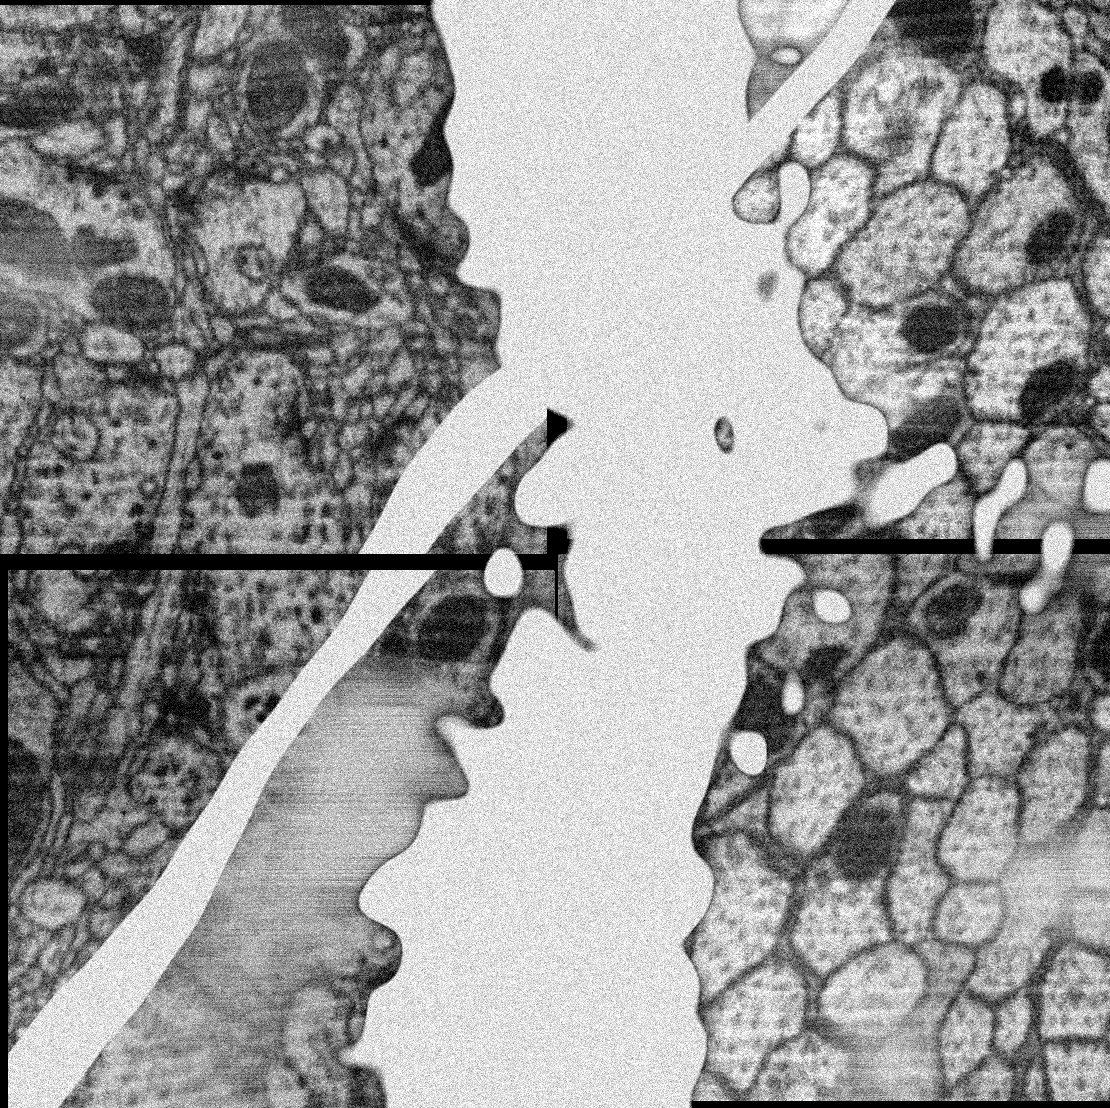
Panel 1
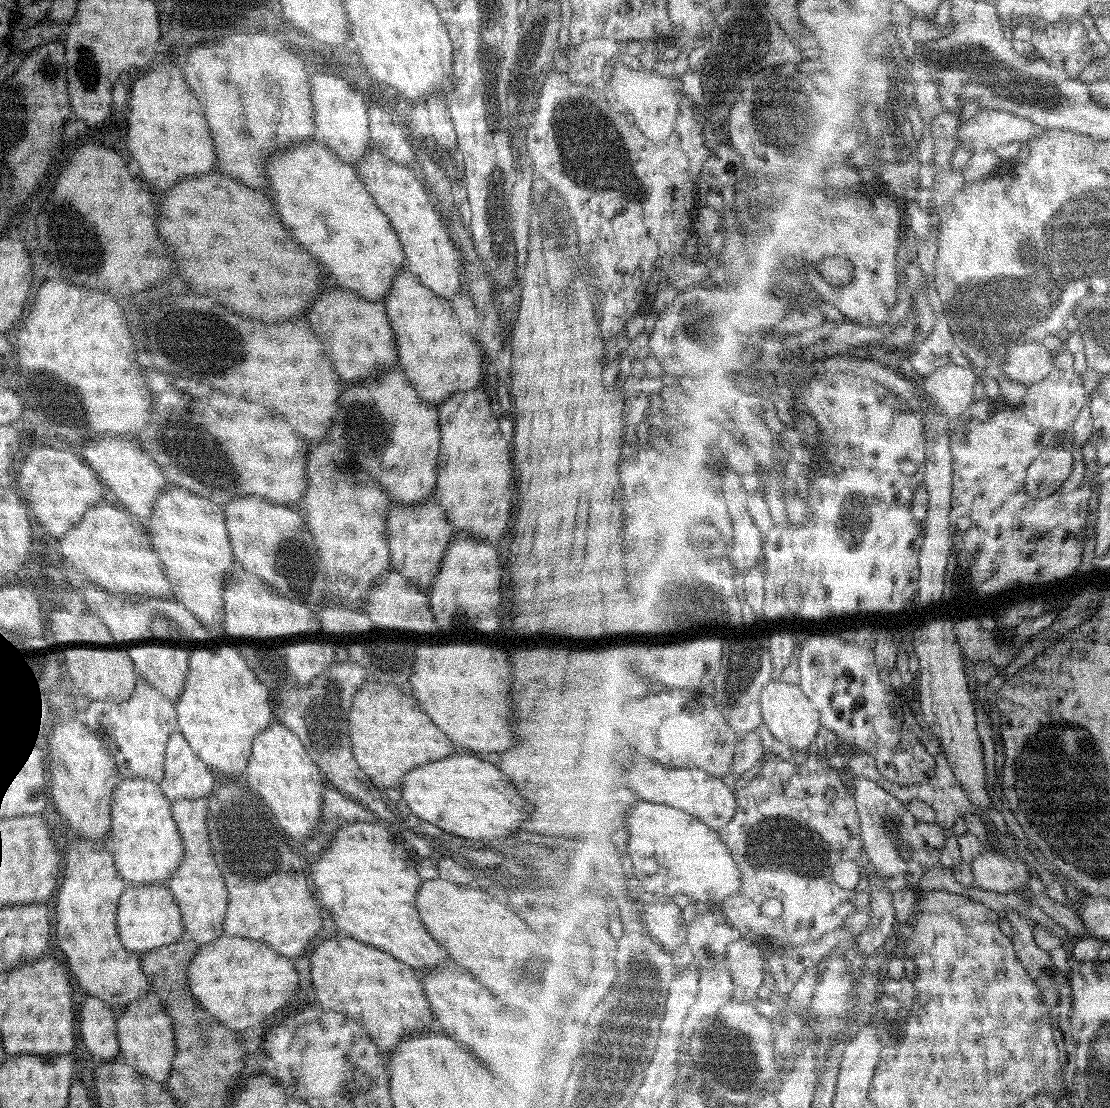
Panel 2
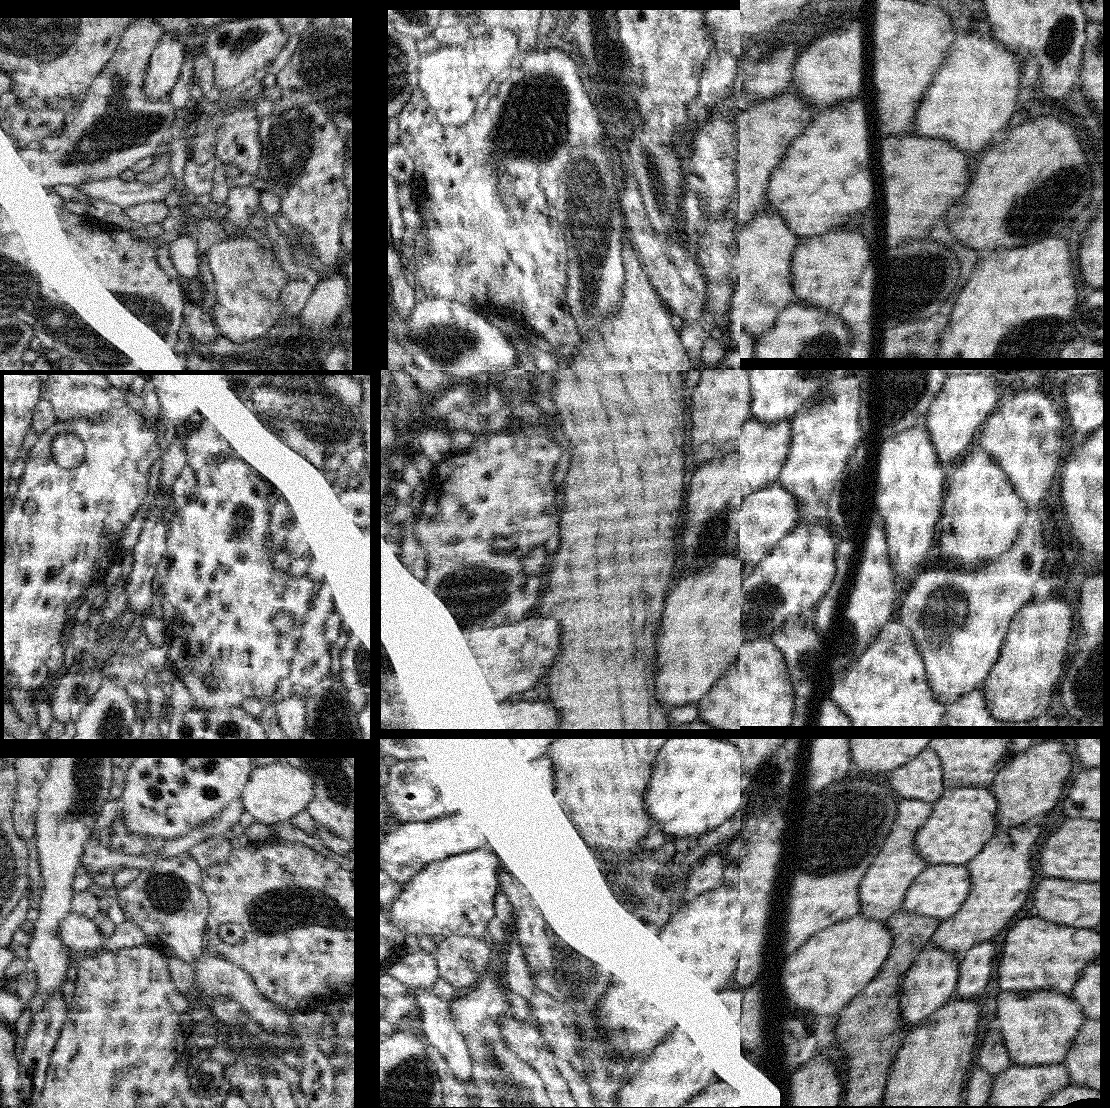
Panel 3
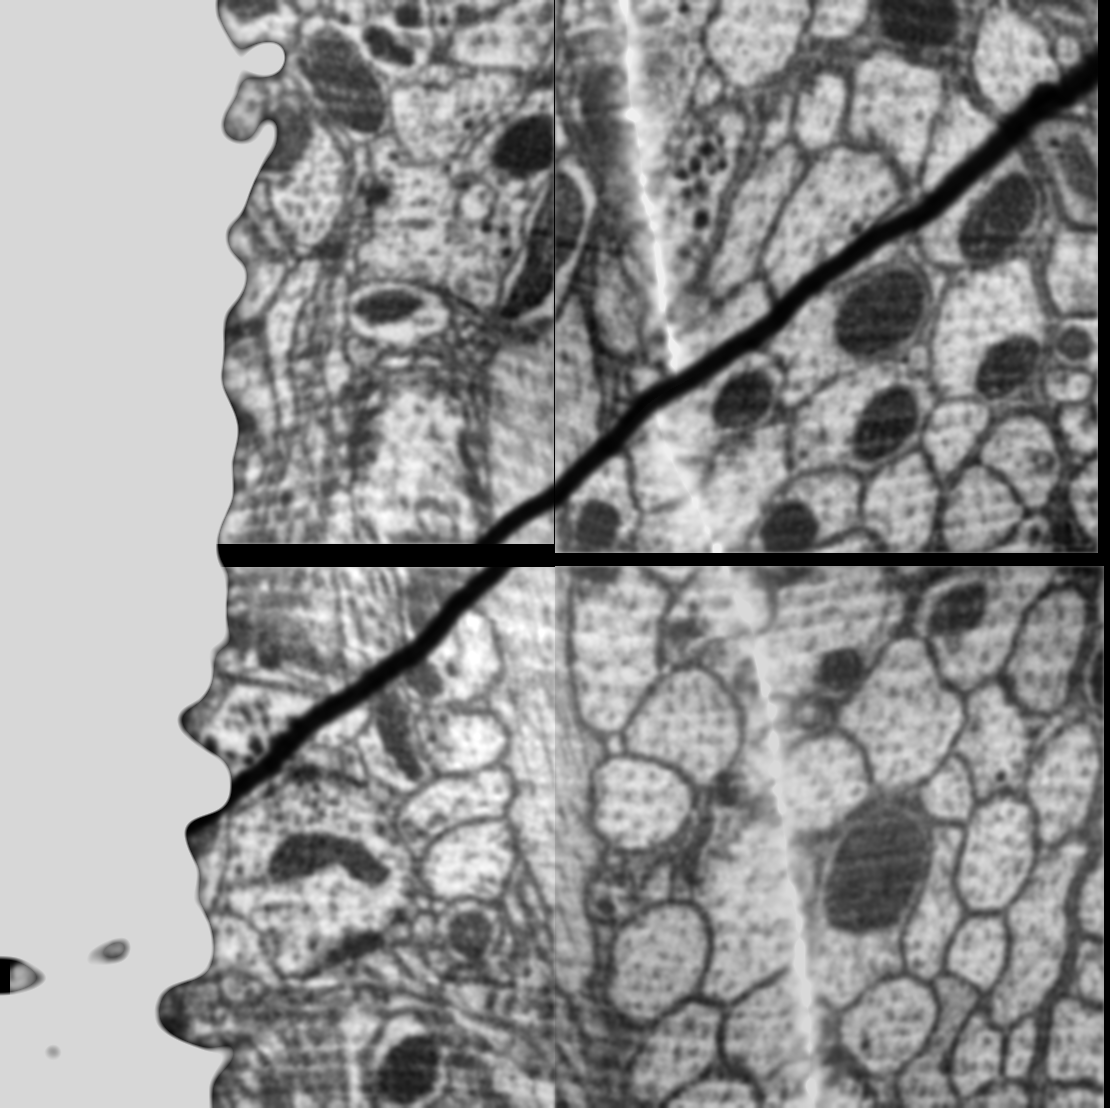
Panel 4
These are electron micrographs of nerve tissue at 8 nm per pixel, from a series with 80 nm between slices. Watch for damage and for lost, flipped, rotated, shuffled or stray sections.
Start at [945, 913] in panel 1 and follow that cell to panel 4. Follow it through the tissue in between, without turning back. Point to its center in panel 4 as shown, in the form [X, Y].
[977, 950]

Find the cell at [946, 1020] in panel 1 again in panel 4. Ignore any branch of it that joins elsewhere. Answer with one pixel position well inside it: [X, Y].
[977, 1055]

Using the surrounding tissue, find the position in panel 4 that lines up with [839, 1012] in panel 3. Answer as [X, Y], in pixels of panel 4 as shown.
[890, 1078]

